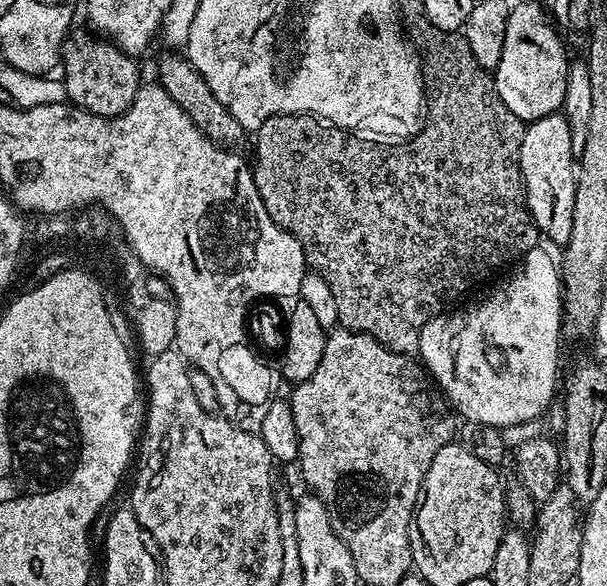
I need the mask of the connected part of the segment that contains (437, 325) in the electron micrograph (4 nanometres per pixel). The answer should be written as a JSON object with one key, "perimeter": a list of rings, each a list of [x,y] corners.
{"perimeter":[[[538,246],[526,252],[512,269],[514,272],[502,282],[501,288],[491,289],[486,300],[462,312],[450,311],[433,316],[427,326],[423,326],[420,363],[445,399],[466,421],[487,423],[504,430],[513,424],[537,420],[540,412],[552,402],[553,391],[556,388],[558,391],[557,351],[563,341],[563,293],[558,261],[543,248]]]}

